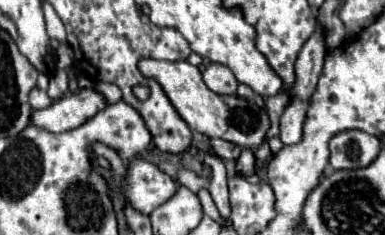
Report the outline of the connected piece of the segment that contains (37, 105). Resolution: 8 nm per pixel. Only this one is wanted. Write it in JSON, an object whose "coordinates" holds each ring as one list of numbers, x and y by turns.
{"coordinates":[[34,87,34,89,30,91,30,105,32,105,32,109,44,109,44,107,48,107,50,103,52,103,52,99,48,97,48,93,46,93,44,89]]}

